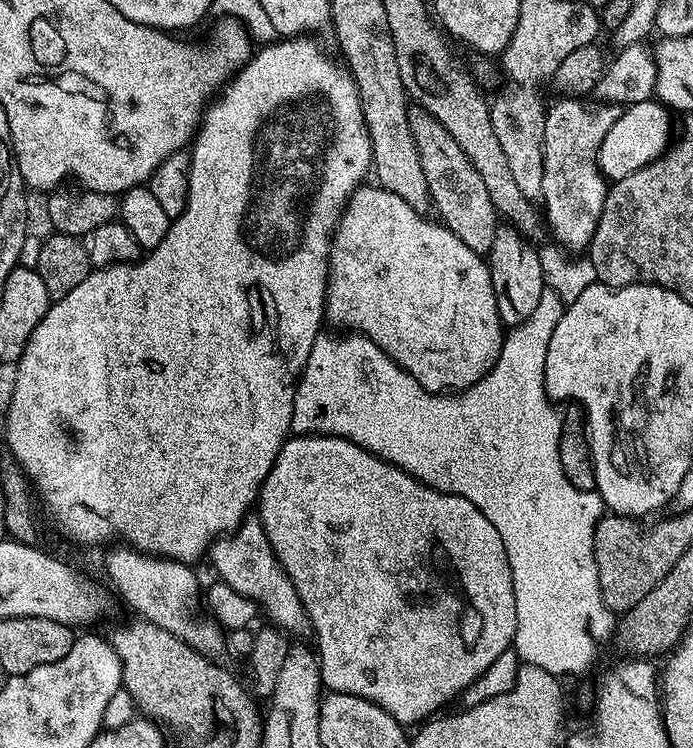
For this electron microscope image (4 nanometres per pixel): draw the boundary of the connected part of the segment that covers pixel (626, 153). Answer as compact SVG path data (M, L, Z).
M655 99L627 105L614 126L607 131L599 150L597 164L605 179L615 182L628 177L634 170L648 165L665 151L672 140L671 113L661 102Z

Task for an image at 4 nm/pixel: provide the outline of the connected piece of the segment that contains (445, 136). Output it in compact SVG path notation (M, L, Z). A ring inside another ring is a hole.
M419 106L409 107L408 121L410 134L414 134L414 146L418 146L418 154L422 158L422 170L426 173L430 204L434 212L436 208L439 223L458 234L458 238L462 238L470 250L488 253L494 246L498 213L490 198L490 190L486 190L486 182L482 182L482 174L474 170L474 162L466 158L462 146L450 138L450 130L446 130L446 126L442 126L442 122L434 119L430 113Z

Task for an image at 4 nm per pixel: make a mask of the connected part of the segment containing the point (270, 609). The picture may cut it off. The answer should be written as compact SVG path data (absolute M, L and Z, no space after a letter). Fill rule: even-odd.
M249 514L232 533L225 534L212 542L210 557L216 576L226 585L246 595L262 609L263 615L268 615L267 623L275 626L289 637L309 635L310 623L308 614L294 590L294 582L284 573L284 568L278 562L274 550L264 533L264 527L259 515Z

